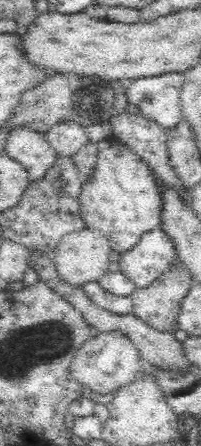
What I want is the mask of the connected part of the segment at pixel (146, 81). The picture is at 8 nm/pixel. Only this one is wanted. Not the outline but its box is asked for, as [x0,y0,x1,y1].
[125,73,185,130]

